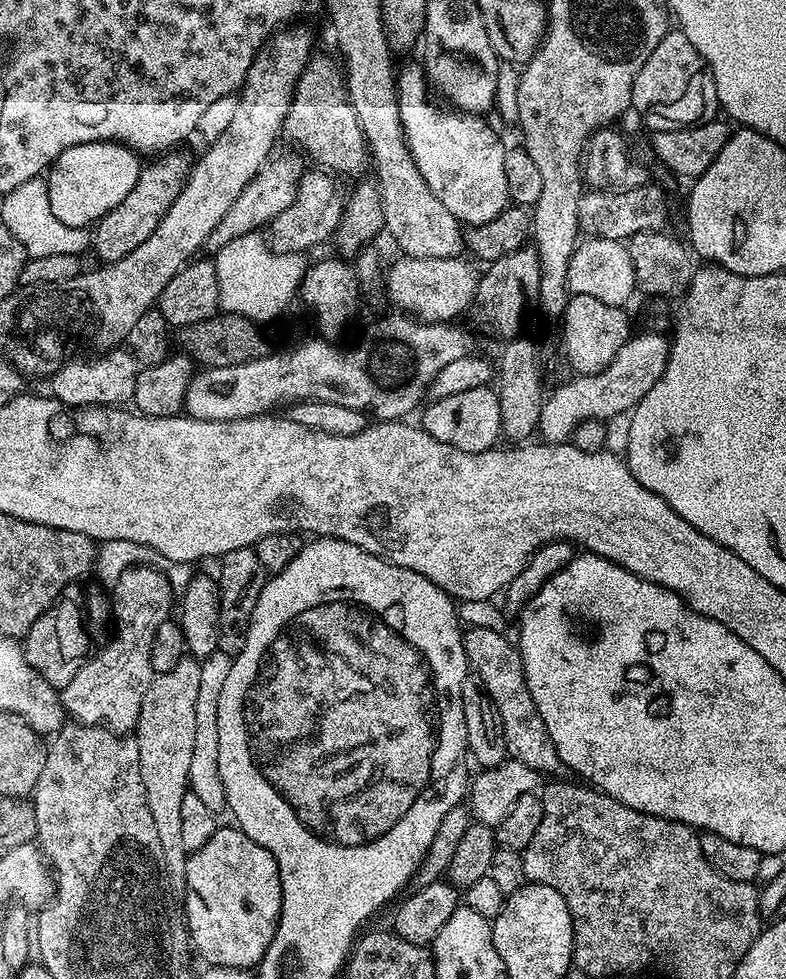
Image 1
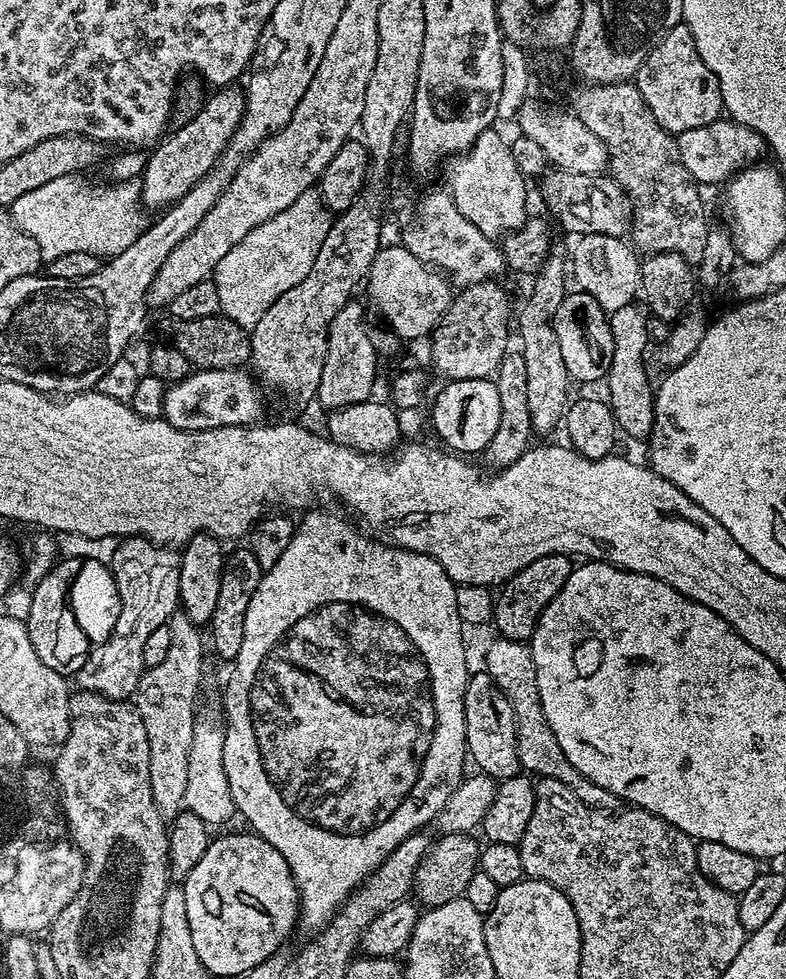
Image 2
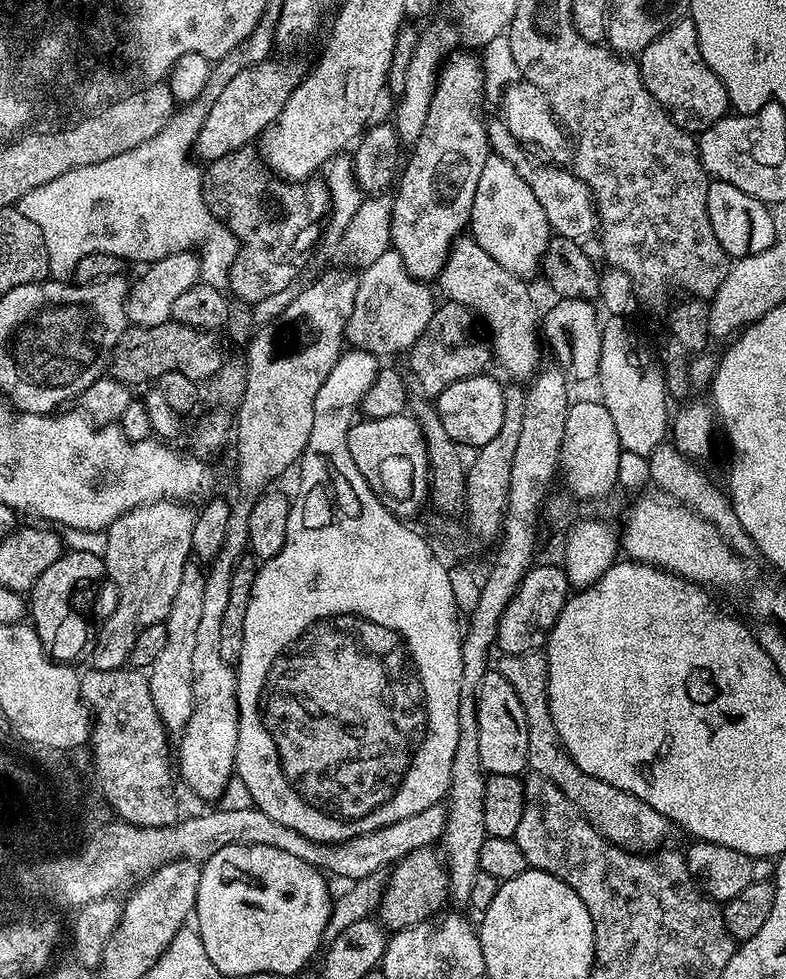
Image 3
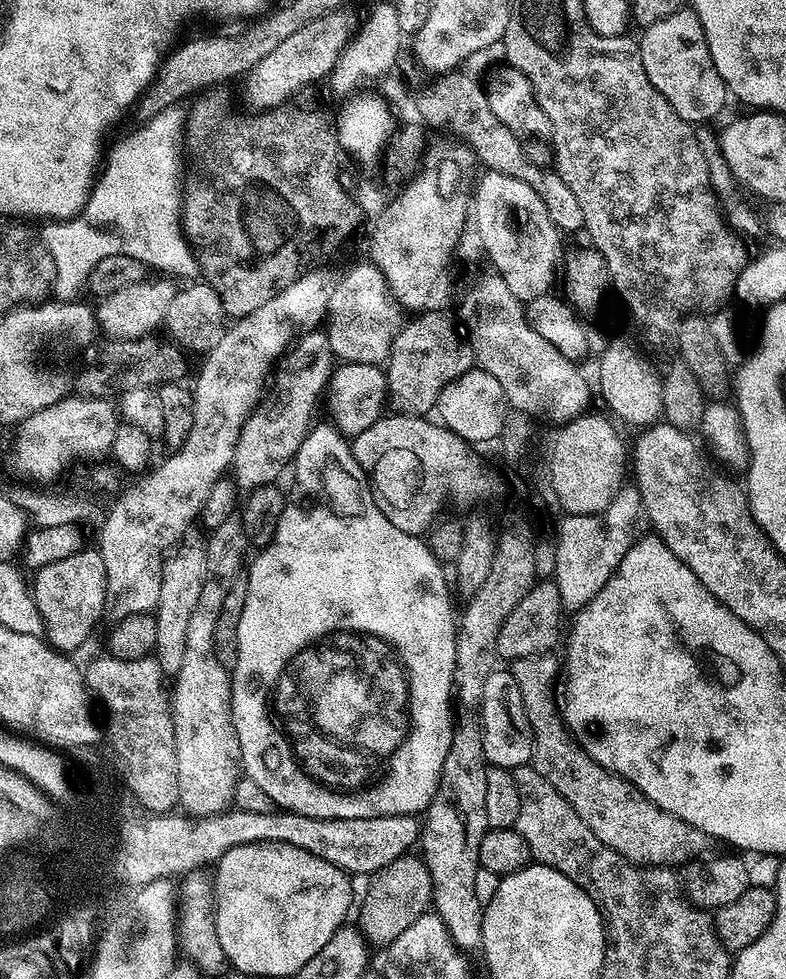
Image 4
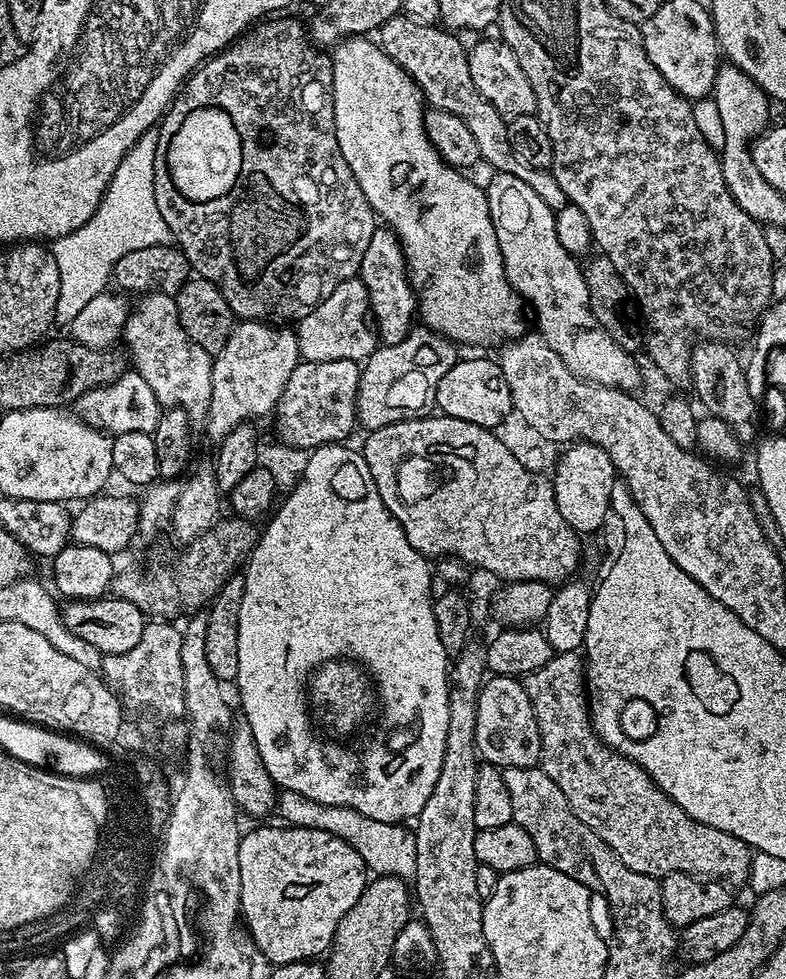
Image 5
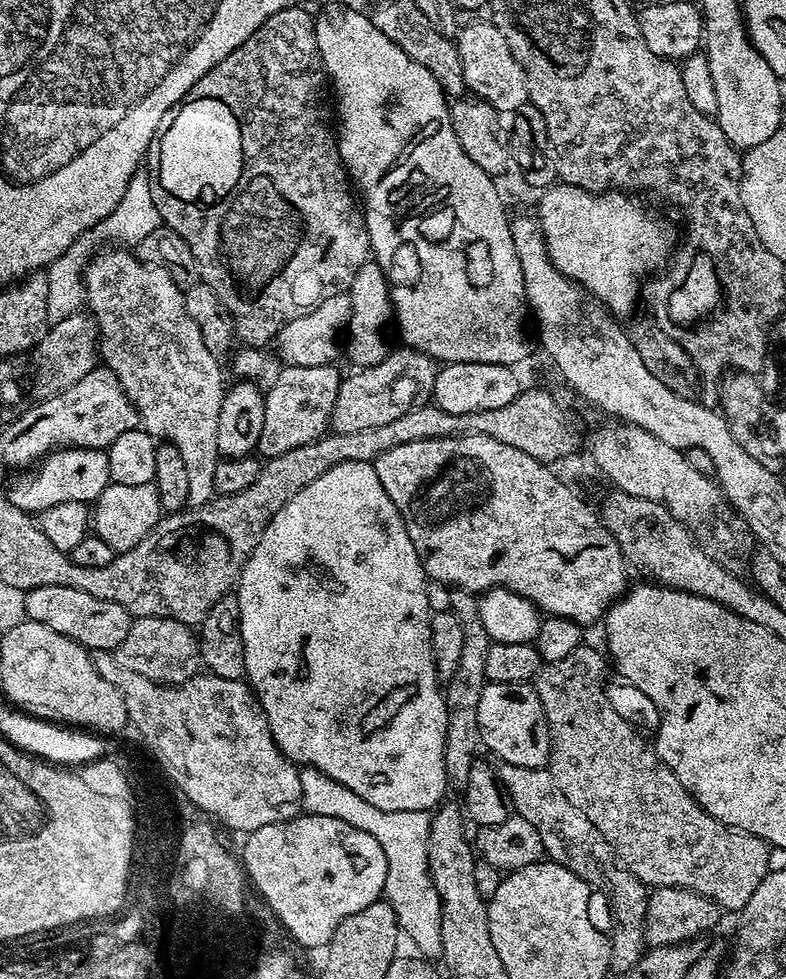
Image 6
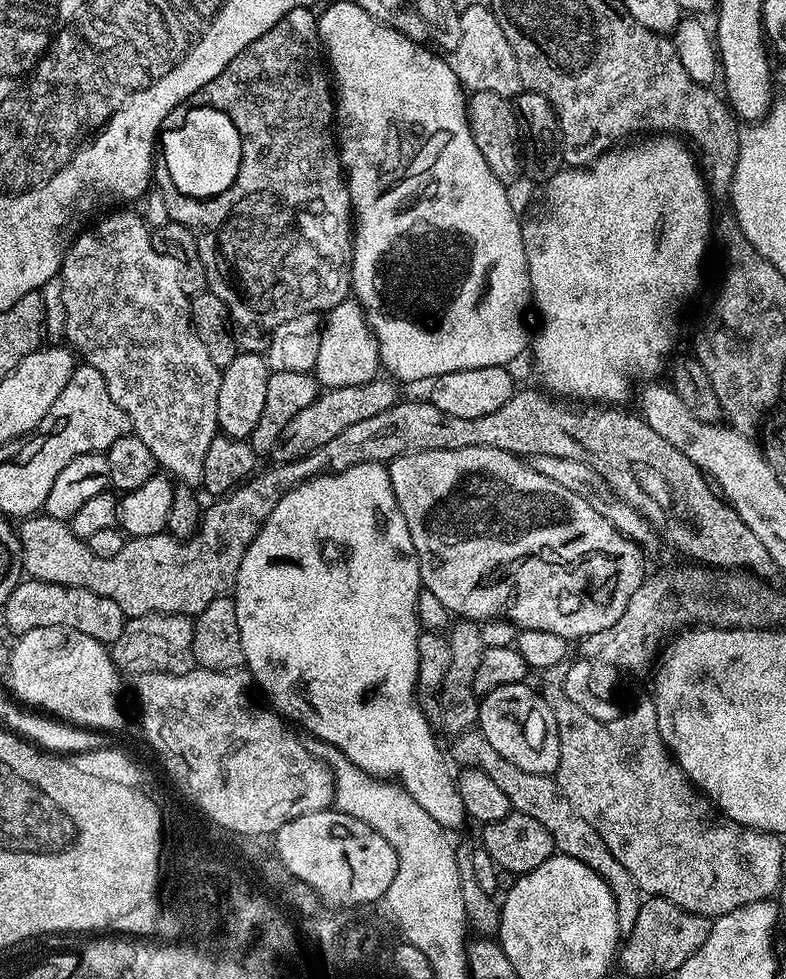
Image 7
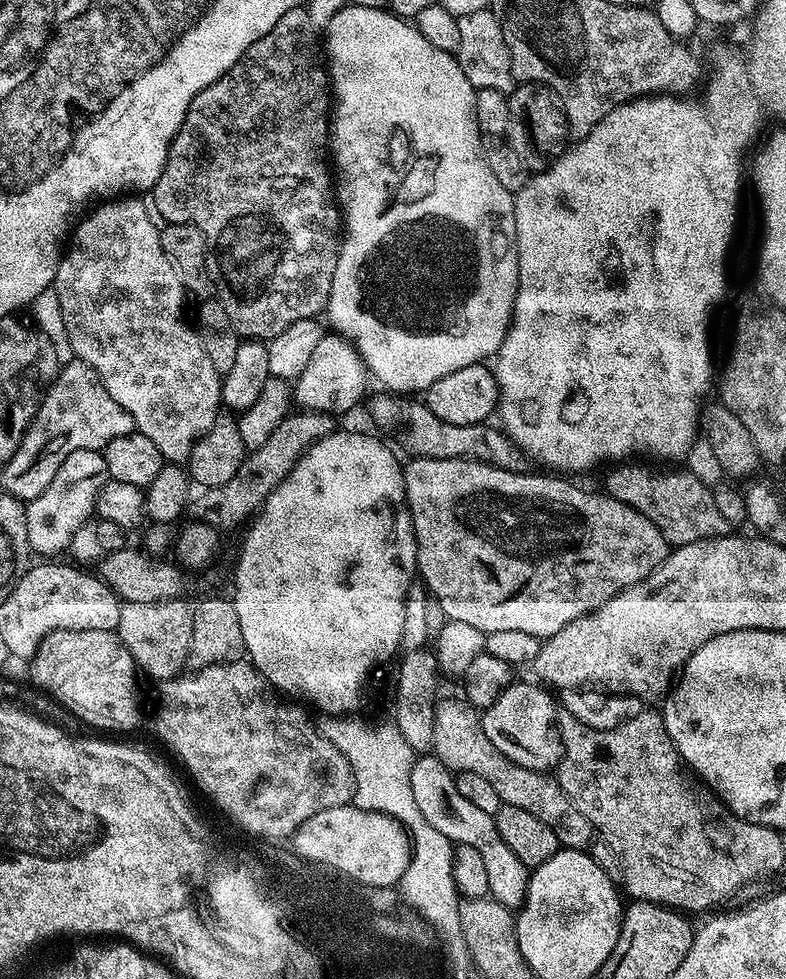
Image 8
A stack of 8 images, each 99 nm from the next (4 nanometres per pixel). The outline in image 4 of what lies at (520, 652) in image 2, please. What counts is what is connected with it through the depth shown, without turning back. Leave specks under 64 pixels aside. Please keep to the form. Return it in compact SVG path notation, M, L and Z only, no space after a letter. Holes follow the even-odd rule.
M552 654L531 656L513 660L510 664L514 682L518 686L518 690L522 690L526 718L532 727L532 759L530 761L532 767L536 768L538 774L542 774L550 782L550 786L554 786L554 790L558 790L558 794L562 794L562 798L566 798L566 802L570 802L570 806L574 806L578 818L582 818L582 822L586 822L586 826L590 826L594 838L598 838L606 846L610 846L610 850L614 850L619 856L629 860L631 864L649 868L666 868L677 866L676 864L685 863L684 865L687 865L692 862L687 862L687 860L692 860L695 856L703 857L705 855L703 852L707 850L708 844L710 845L710 838L706 833L690 826L690 822L682 822L682 818L674 818L674 814L654 806L654 802L650 802L650 798L646 798L646 794L642 794L642 790L638 790L634 784L619 776L617 772L606 770L597 760L590 758L590 754L586 754L584 747L568 731L567 726L564 725L564 717L558 711L557 693L556 696L552 693L555 688L556 691L558 688L556 675L559 677L562 672L561 661L559 659L556 661L554 657L555 655Z

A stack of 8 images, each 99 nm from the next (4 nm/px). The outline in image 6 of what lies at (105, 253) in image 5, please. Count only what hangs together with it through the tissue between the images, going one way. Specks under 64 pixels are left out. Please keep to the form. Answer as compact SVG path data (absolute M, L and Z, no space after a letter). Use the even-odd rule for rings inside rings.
M137 174L133 176L132 181L130 182L130 186L126 190L126 194L122 198L122 202L118 202L118 206L114 206L111 214L108 215L101 224L96 224L92 229L89 230L89 232L85 232L83 236L79 236L76 241L73 242L73 244L70 246L70 250L66 250L64 253L61 254L54 262L53 264L49 264L46 269L46 275L48 277L48 285L46 286L46 314L48 315L48 323L49 325L57 324L58 322L62 322L62 318L70 318L70 314L74 314L75 312L81 311L82 303L85 301L84 299L84 270L88 267L89 260L92 259L94 253L101 247L100 244L103 242L103 240L112 240L108 242L115 242L117 245L120 246L134 246L138 242L142 242L142 238L146 238L146 234L150 234L153 232L156 228L161 227L162 221L160 218L160 215L158 214L158 206L154 206L154 198L152 197L152 184L148 180L147 175L144 174Z

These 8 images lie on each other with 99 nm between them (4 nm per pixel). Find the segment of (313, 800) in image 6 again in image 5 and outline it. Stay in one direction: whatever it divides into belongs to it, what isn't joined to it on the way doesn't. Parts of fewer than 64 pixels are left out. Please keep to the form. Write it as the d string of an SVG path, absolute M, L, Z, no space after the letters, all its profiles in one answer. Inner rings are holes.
M281 791L274 805L275 815L280 815L285 825L294 828L318 828L333 837L345 840L362 854L369 873L376 876L399 876L408 882L416 875L416 834L403 823L387 824L372 820L347 806L325 806L308 800L296 792Z

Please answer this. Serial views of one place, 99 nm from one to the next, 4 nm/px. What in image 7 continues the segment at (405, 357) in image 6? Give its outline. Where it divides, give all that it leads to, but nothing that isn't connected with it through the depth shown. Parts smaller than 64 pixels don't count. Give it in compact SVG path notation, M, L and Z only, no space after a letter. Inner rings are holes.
M377 378L360 386L342 386L321 391L314 398L314 402L306 406L306 410L298 410L298 414L294 414L290 422L286 422L278 445L279 459L285 461L302 458L318 450L318 446L326 446L326 442L330 442L330 438L334 438L337 434L342 434L342 430L347 430L366 418L374 418L374 414L382 414L382 410L397 404L398 395L396 396L395 388L397 385L391 379L388 380Z

